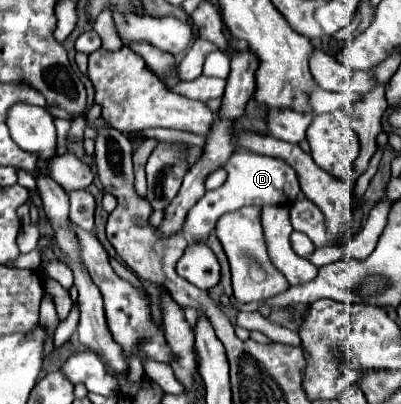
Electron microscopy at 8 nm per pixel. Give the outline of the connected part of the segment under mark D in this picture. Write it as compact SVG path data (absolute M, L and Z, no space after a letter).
M233 152L225 162L227 180L217 188L203 194L203 198L189 210L183 232L189 234L191 240L207 240L215 222L221 214L239 210L243 206L291 206L301 196L301 184L297 172L291 166L285 166L279 158L269 158L253 152Z

